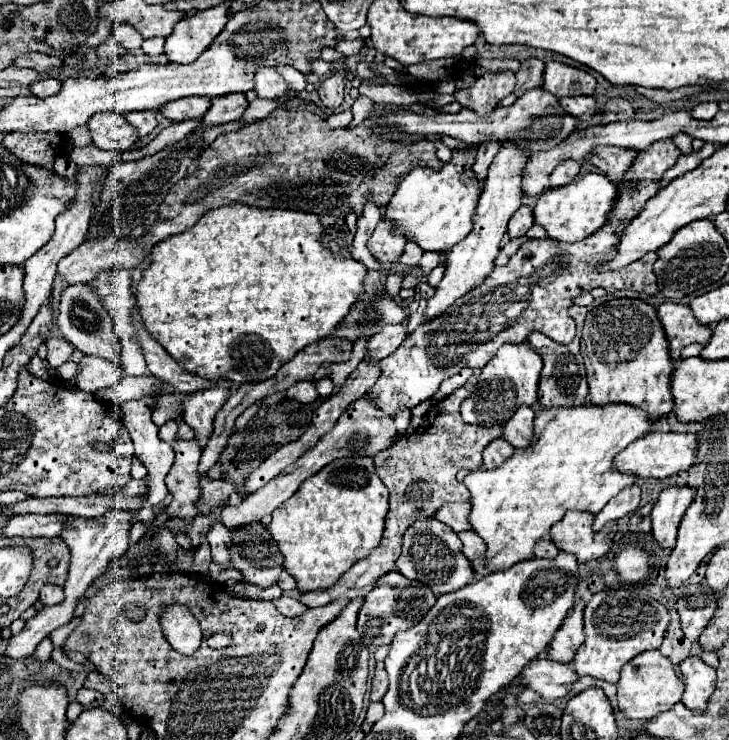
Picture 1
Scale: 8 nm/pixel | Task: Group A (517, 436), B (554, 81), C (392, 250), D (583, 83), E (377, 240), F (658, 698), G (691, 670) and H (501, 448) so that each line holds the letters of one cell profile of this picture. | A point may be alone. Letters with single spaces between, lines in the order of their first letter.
A
B D
C E
F
G
H

